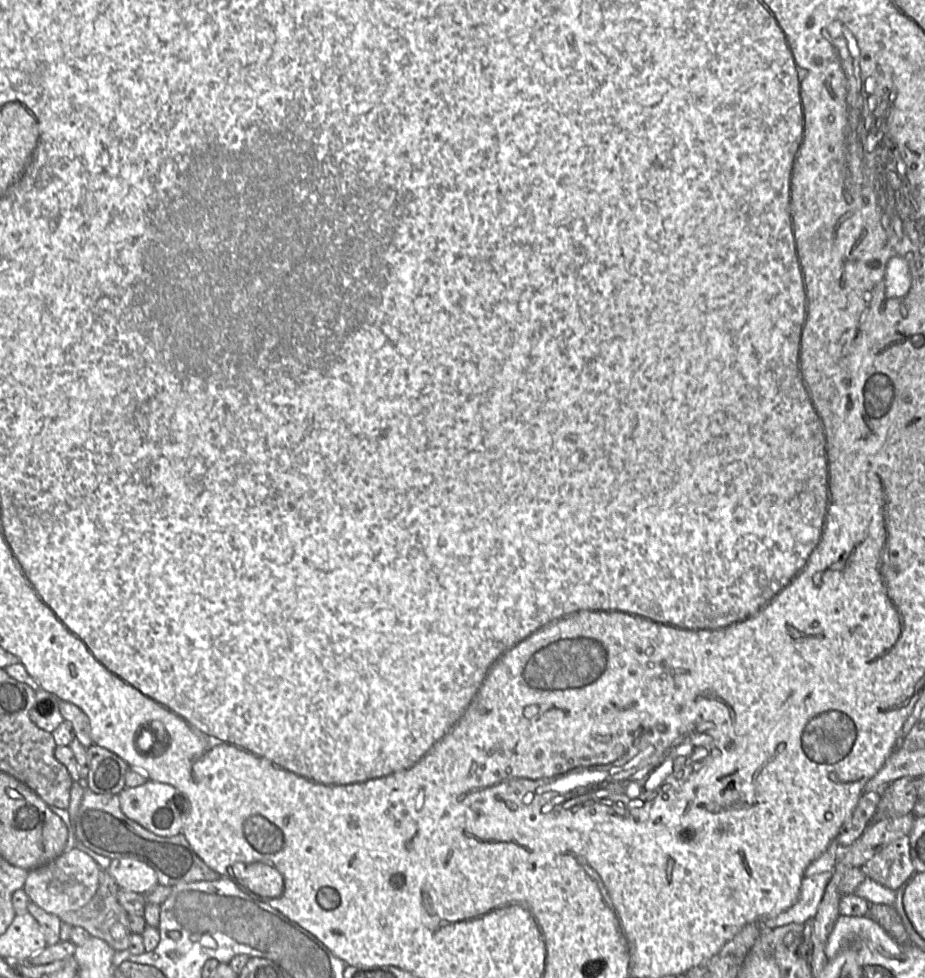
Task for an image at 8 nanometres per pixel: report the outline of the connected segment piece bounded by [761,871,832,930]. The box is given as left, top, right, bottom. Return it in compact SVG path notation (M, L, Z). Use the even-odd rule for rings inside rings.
M832 871L803 877L796 903L773 919L762 923L763 928L774 929L790 923L804 924L811 921L818 910Z

